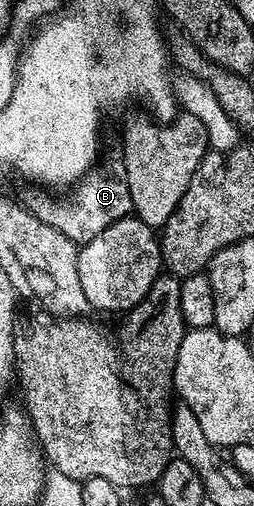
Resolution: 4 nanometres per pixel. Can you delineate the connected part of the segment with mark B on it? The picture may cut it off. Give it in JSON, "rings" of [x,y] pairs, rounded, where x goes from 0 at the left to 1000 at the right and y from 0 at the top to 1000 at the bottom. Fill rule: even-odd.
{"rings":[[[449,308],[417,322],[398,322],[402,336],[362,332],[248,391],[161,391],[150,383],[118,383],[94,391],[106,415],[146,431],[173,435],[189,451],[220,451],[220,458],[252,458],[268,474],[311,482],[362,474],[362,466],[394,466],[425,443],[457,443],[457,435],[516,429],[528,405],[520,379],[504,379],[496,334],[476,310]],[[280,381],[280,383],[276,383]]]}

